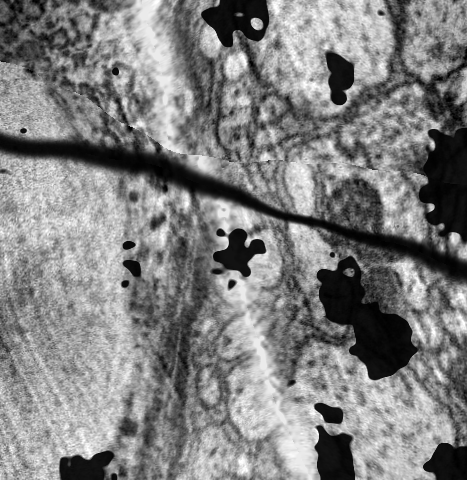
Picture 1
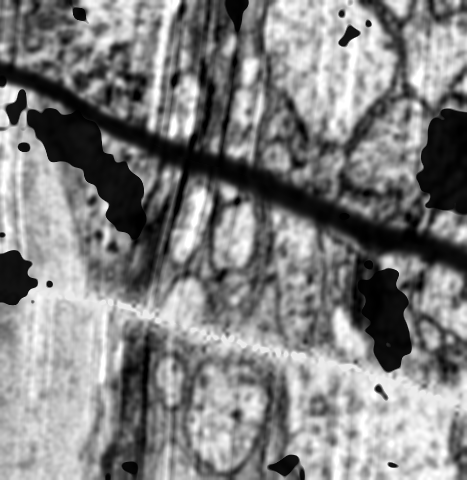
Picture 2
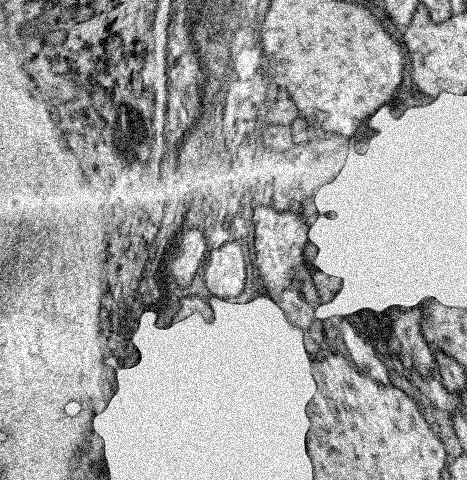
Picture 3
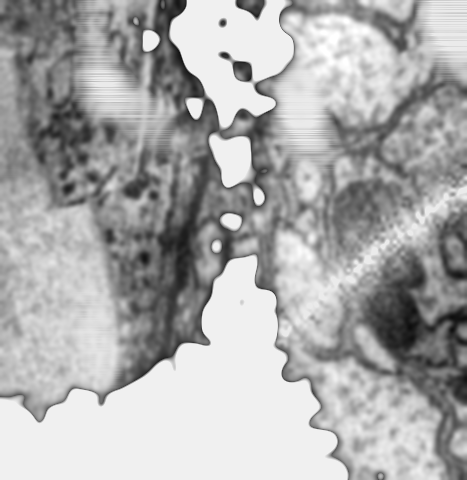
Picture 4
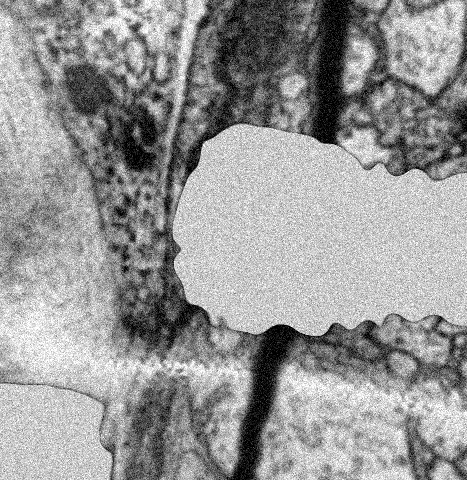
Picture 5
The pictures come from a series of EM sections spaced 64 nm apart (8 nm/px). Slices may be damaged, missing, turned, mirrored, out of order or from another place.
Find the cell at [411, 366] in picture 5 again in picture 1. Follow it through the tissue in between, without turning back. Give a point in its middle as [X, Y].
[456, 323]

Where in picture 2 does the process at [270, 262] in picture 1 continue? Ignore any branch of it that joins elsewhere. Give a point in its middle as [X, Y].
[235, 230]

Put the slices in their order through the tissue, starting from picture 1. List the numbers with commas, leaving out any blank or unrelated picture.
1, 4, 2, 3, 5

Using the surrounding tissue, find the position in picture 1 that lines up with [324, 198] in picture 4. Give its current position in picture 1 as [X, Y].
[321, 202]

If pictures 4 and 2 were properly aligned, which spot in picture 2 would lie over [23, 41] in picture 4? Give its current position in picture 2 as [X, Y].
[1, 47]

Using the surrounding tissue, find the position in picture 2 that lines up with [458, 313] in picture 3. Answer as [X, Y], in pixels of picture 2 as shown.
[445, 290]

